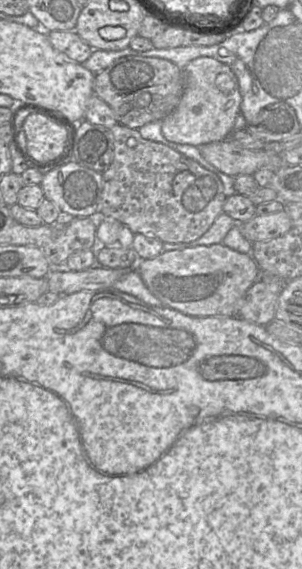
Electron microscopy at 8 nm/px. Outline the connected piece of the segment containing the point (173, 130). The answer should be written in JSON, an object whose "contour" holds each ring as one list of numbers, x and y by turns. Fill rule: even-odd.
{"contour":[[198,57,183,69,183,94,176,108,162,120,162,134,170,142,197,147,222,141,233,131,241,102,238,79,232,69,214,58]]}

